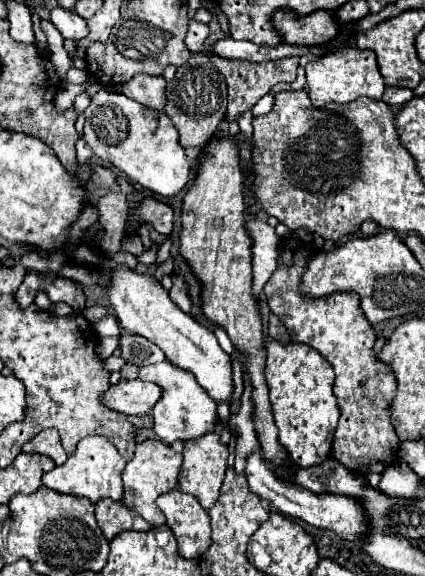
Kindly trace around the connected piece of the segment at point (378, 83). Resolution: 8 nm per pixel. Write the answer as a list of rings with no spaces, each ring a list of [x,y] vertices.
[[[341,47],[333,53],[327,53],[325,57],[307,63],[305,71],[307,71],[307,93],[315,107],[323,107],[329,101],[345,105],[363,95],[369,99],[381,99],[385,89],[385,81],[381,79],[375,53],[361,51],[357,47]]]

